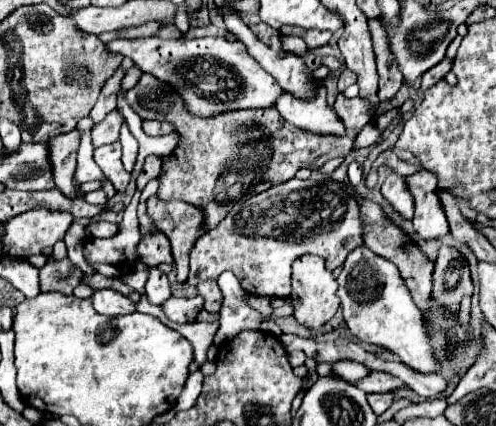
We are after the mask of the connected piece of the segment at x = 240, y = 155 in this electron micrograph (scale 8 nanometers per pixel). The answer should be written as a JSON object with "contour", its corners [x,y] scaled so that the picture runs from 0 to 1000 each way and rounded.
{"contour":[[[286,176],[282,195],[270,209],[254,214],[250,228],[262,242],[262,251],[286,279],[335,279],[367,317],[367,336],[347,354],[347,364],[327,369],[327,430],[323,430],[323,444],[319,444],[315,458],[323,458],[327,472],[359,467],[359,472],[375,472],[383,481],[395,481],[411,500],[411,523],[407,523],[411,547],[435,538],[435,528],[444,528],[444,519],[456,509],[456,500],[468,491],[468,481],[476,472],[476,462],[460,444],[460,434],[464,434],[460,420],[452,420],[468,401],[476,401],[476,430],[500,439],[500,444],[492,444],[500,458],[516,458],[516,453],[524,453],[524,448],[532,448],[532,444],[540,444],[548,434],[560,434],[560,430],[573,430],[573,425],[589,420],[593,406],[605,392],[641,397],[645,387],[653,387],[665,373],[706,364],[714,354],[714,329],[722,308],[732,303],[738,289],[750,284],[754,270],[758,270],[758,256],[750,256],[750,246],[742,246],[742,237],[734,237],[730,228],[706,232],[698,230],[692,216],[683,216],[673,244],[673,258],[698,286],[700,305],[694,322],[673,322],[671,326],[671,317],[621,312],[593,298],[593,293],[585,293],[581,284],[573,284],[565,275],[565,265],[552,251],[548,256],[504,256],[504,261],[460,261],[460,265],[448,265],[444,275],[427,275],[427,279],[391,275],[391,270],[375,265],[375,251],[367,242],[363,223],[339,195],[327,195],[306,176]]]}

